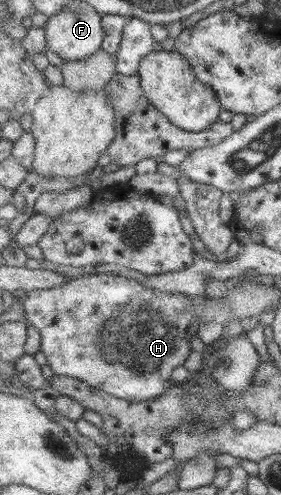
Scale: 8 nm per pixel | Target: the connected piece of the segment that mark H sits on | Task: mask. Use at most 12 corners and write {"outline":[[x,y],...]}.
{"outline":[[128,276],[25,293],[55,375],[136,402],[185,364],[192,297]]}

